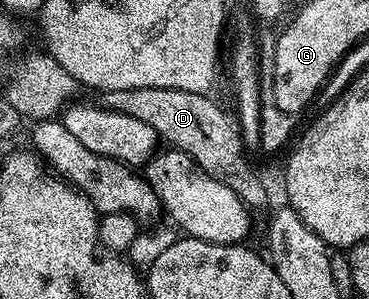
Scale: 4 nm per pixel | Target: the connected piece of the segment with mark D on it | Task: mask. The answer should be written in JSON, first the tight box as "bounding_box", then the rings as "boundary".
{"bounding_box":[97,87,266,211],"boundary":[[[132,87],[124,91],[102,91],[97,97],[98,108],[132,115],[132,119],[148,123],[148,127],[155,129],[167,146],[187,153],[204,172],[232,187],[247,209],[257,211],[265,207],[266,189],[246,158],[248,150],[242,141],[239,122],[231,114],[230,118],[213,101],[213,96],[172,87]]]}

